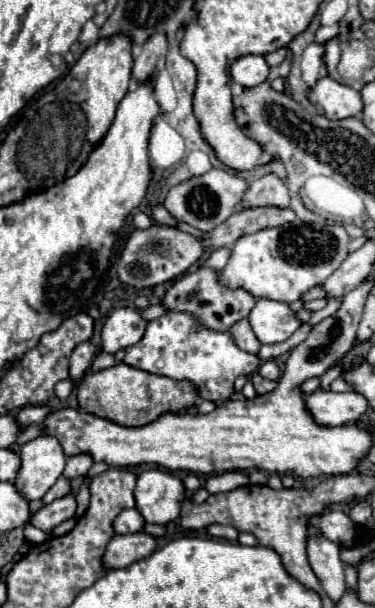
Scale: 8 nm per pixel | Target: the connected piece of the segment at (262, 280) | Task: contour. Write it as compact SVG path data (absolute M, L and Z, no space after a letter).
M294 221L274 229L262 229L244 235L232 247L228 265L218 271L220 283L242 287L254 297L270 297L274 301L298 301L308 289L324 283L348 257L350 235L338 223L302 223Z

